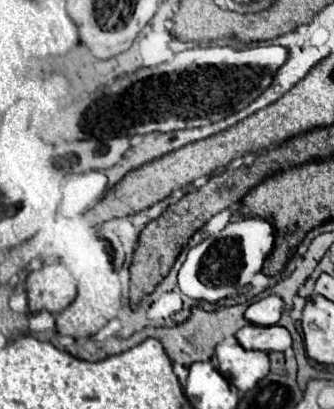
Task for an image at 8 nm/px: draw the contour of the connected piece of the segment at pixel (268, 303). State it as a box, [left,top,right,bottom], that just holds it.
[246,295,274,325]

